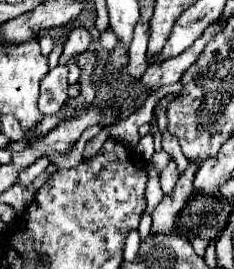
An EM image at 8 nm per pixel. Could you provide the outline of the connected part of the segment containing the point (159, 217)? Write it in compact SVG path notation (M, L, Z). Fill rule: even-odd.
M189 164L183 176L179 176L177 186L173 188L167 198L161 200L161 204L153 210L153 226L151 234L175 234L177 232L177 220L185 204L189 202L189 196L193 192L193 176L195 176L197 164Z

